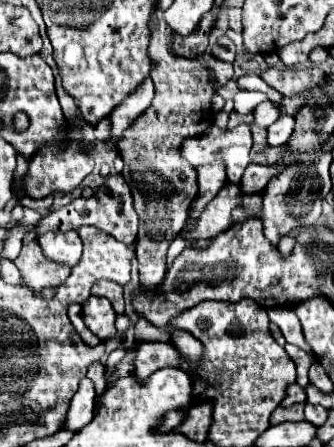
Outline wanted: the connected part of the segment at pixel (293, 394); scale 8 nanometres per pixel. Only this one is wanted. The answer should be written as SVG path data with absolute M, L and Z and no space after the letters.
M292 384L292 388L288 388L288 398L282 400L282 406L296 404L296 402L306 402L306 392L298 384Z

